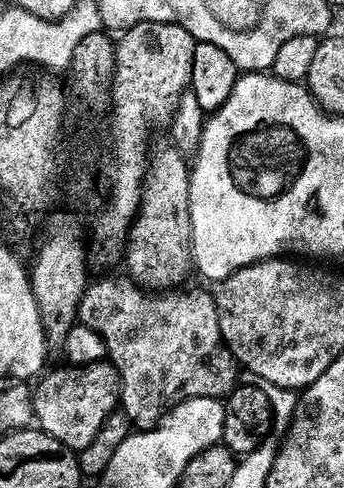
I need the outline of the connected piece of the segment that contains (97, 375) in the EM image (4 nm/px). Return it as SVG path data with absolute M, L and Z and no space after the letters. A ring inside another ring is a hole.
M103 360L87 366L63 365L63 370L43 373L42 383L32 390L33 421L48 436L56 436L60 444L72 451L79 451L92 444L92 436L100 432L104 420L119 405L122 383L113 362Z

